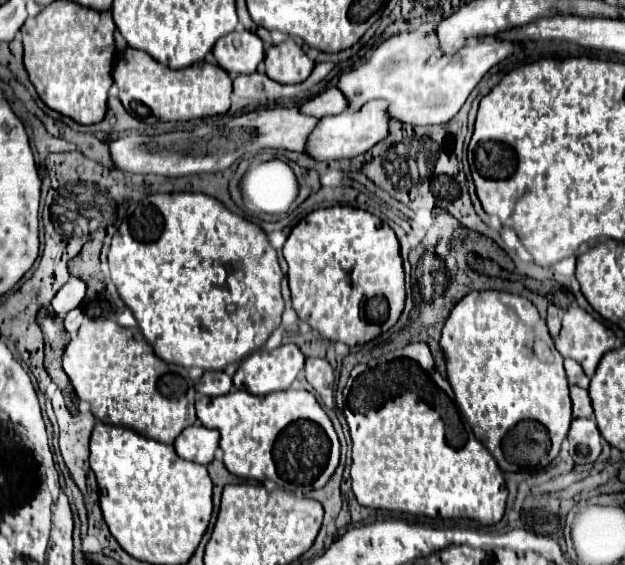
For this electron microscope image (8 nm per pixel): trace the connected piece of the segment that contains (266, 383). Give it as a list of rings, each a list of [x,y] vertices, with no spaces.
[[[285,344],[275,350],[257,350],[247,356],[233,376],[233,388],[267,396],[287,390],[303,368],[303,354],[295,344]]]

